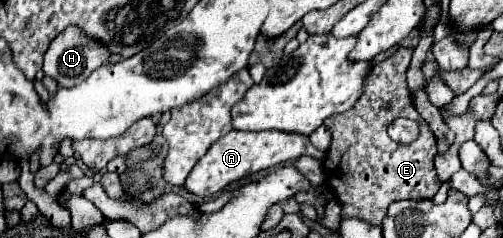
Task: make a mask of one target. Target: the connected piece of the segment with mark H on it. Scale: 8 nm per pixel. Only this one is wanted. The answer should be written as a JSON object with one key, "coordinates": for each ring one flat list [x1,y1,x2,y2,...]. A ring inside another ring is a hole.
{"coordinates":[[67,27,63,33,59,33,47,53,45,53,45,63,43,63,43,73,53,77,61,87,75,87,79,85,83,79,87,79,87,75,91,75,97,67,101,67,103,63,107,63,111,57,109,49,103,47,103,43,99,39,91,39,83,29,79,27]]}

